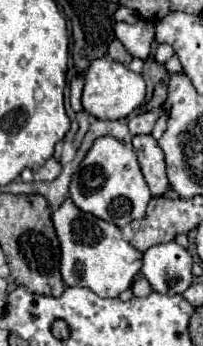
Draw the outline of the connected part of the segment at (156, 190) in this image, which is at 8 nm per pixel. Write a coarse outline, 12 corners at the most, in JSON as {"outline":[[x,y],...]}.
{"outline":[[152,136],[132,146],[152,196],[170,190],[164,152]]}

